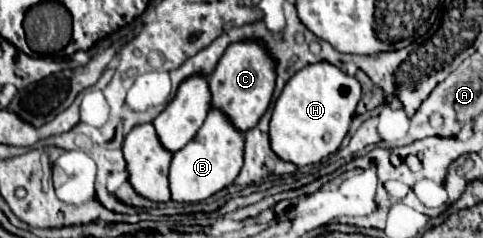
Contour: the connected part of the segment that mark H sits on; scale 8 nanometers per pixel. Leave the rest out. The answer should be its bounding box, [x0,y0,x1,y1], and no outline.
[270,63,360,167]

